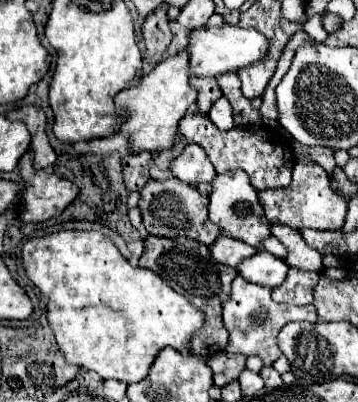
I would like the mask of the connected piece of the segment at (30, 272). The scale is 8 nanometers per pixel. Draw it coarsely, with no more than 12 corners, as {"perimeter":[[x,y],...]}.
{"perimeter":[[101,232],[21,250],[67,362],[125,384],[203,314]]}

